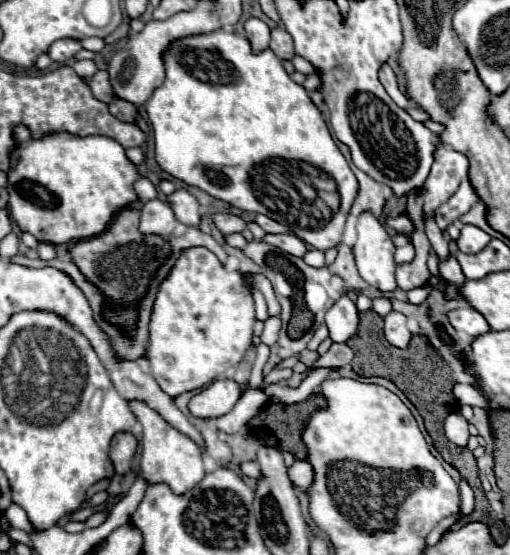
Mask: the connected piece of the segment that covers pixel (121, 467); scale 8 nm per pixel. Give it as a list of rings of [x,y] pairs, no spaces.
[[[116,433],[110,445],[110,459],[114,463],[114,469],[118,475],[126,475],[130,471],[132,459],[136,455],[136,439],[130,433]]]

